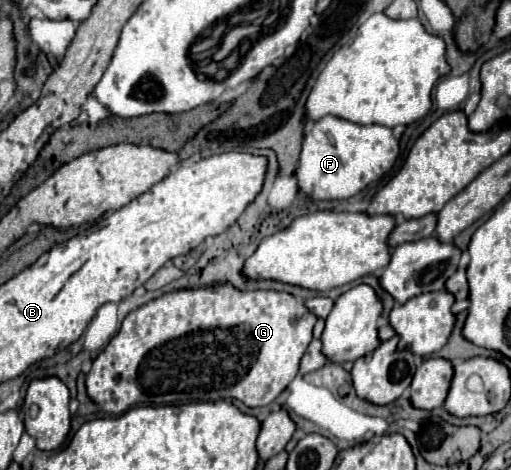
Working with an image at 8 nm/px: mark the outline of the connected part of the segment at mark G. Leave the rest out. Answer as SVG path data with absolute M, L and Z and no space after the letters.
M221 284L215 288L199 288L199 290L179 290L179 292L169 292L163 294L157 300L151 300L147 304L143 304L141 308L129 312L125 316L125 320L121 322L119 332L109 340L109 344L103 348L103 352L93 360L93 366L87 374L87 396L99 404L105 412L109 414L123 414L127 408L139 406L139 404L153 404L153 406L163 406L163 404L179 404L179 402L199 402L199 400L227 400L227 398L235 398L241 400L245 406L249 408L257 408L257 406L267 406L271 404L283 390L285 386L289 386L289 382L295 378L297 370L299 370L299 360L303 356L303 352L307 350L309 342L313 340L311 332L315 326L317 318L313 318L313 314L309 314L309 310L305 310L305 306L291 294L287 292L275 292L275 290L251 290L251 292L239 292L235 290L231 284Z

